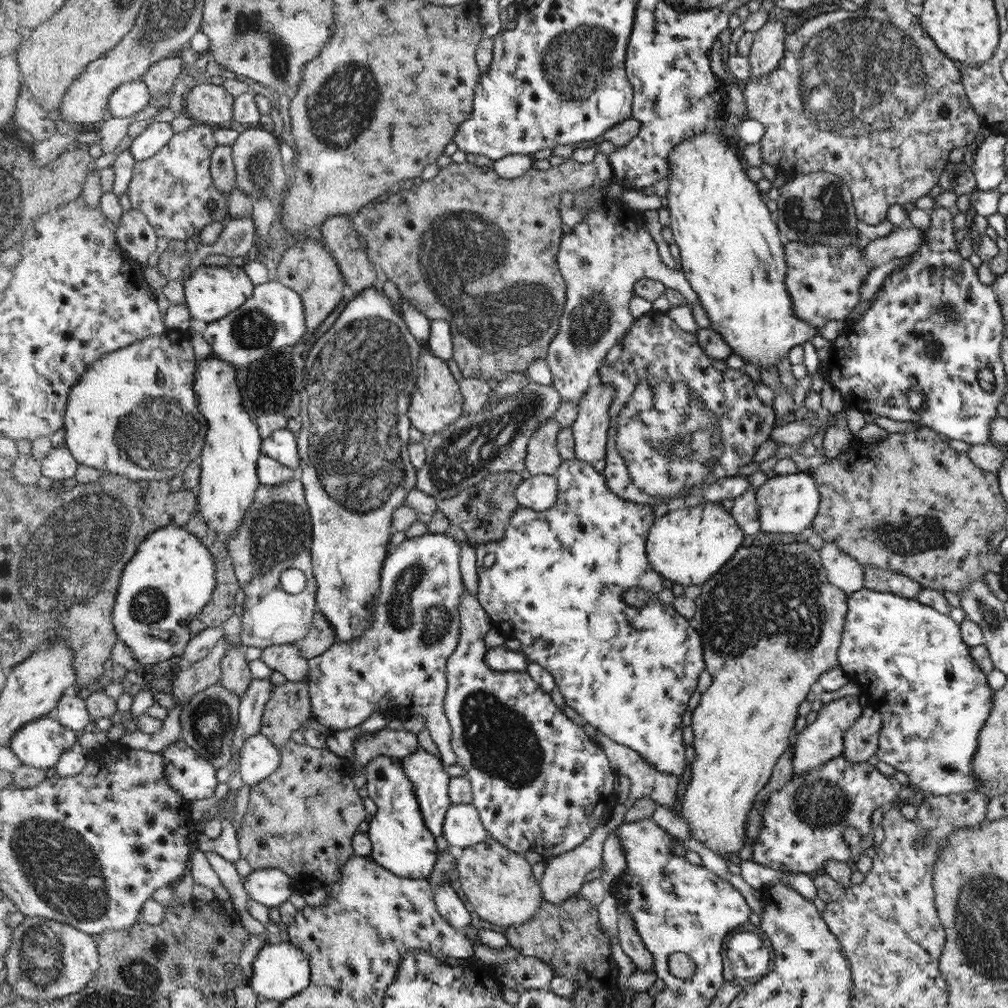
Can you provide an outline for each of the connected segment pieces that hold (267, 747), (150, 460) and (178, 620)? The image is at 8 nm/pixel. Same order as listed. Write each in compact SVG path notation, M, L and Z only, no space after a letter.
M256 734L245 740L239 756L239 772L244 784L254 786L270 776L281 759L278 747L271 743L264 734Z
M170 328L164 334L145 338L132 346L107 354L91 366L91 369L72 391L65 424L68 449L74 452L74 456L79 460L80 465L93 467L102 473L120 474L120 476L132 481L156 480L166 483L173 477L184 475L193 463L199 462L203 458L204 448L207 446L208 431L211 426L207 415L203 413L202 402L199 402L199 393L195 386L198 382L198 356L196 356L194 344L190 340L192 340L190 330Z
M166 526L150 535L148 542L144 542L140 554L136 554L136 558L132 560L132 566L127 566L125 570L114 615L119 637L134 651L135 657L146 672L164 660L184 656L191 641L194 640L190 626L194 618L199 618L208 603L214 599L217 585L215 554L199 536L187 528Z

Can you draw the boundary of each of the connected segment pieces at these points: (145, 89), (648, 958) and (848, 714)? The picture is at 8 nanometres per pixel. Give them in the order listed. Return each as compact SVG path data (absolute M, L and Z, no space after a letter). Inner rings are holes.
M144 78L127 82L117 88L111 96L110 116L132 121L136 114L140 114L148 106L151 106L152 100L153 96L149 84Z
M618 912L617 926L619 945L637 969L644 973L654 970L654 958L644 947L642 938L636 932L636 925L633 924L631 916L627 912Z
M856 695L844 696L824 704L817 712L817 719L806 725L806 729L794 739L793 774L807 773L843 754L846 748L846 733L862 716L864 705Z

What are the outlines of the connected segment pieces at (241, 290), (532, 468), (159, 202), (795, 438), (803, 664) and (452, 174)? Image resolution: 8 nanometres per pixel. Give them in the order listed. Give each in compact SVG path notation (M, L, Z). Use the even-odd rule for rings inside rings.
M202 264L192 269L186 277L187 305L190 307L193 318L204 320L207 323L219 321L232 311L239 309L244 301L251 297L254 284L244 274L243 267L234 264L227 266L211 266Z
M552 416L544 421L529 438L524 461L525 468L532 476L555 475L562 465L557 448L559 429L559 424Z
M197 123L190 130L175 134L156 156L137 162L128 194L133 207L147 214L160 236L183 240L190 245L194 234L228 215L230 200L216 186L211 169L213 154L219 145L215 127ZM210 200L218 204L215 211L208 209Z
M810 390L803 404L807 408L805 418L796 420L791 417L772 431L772 438L778 445L799 446L805 440L818 441L822 433L829 428L829 420L833 413L822 407L820 393Z
M808 541L781 543L775 544L775 546L778 548L751 545L748 548L740 548L740 554L736 554L736 558L732 558L732 562L728 562L728 566L724 566L724 570L720 570L720 574L716 574L716 578L712 578L712 582L703 583L704 586L701 586L702 594L695 600L695 615L689 619L691 625L702 636L703 645L706 647L704 658L707 659L707 670L712 676L712 683L702 694L692 713L691 726L696 758L691 768L692 781L680 796L680 809L677 814L690 825L691 838L703 842L710 850L718 853L725 860L729 860L732 853L738 853L745 843L747 814L755 803L760 790L770 780L771 774L775 770L775 764L783 756L786 748L789 747L792 726L796 726L795 722L798 718L798 706L806 700L808 692L810 692L813 684L819 681L821 674L833 666L839 666L838 652L843 642L843 628L847 618L847 601L850 597L846 596L844 590L840 590L828 582L827 572L820 563L820 551L812 547Z
M570 158L566 162L552 165L548 170L528 169L518 178L500 178L496 176L490 166L480 167L474 163L449 163L442 167L438 174L429 180L418 180L411 189L391 192L387 201L374 201L366 204L358 212L347 213L354 229L365 237L366 256L373 262L373 266L380 265L387 278L399 286L399 292L408 298L414 306L428 319L444 319L452 326L453 365L462 377L476 376L486 380L506 380L510 372L524 372L530 363L537 358L546 359L551 342L559 330L559 320L562 317L567 300L567 283L563 278L559 266L559 250L561 249L562 221L560 207L562 192L576 192L587 188L596 182L596 166L594 163L579 163Z

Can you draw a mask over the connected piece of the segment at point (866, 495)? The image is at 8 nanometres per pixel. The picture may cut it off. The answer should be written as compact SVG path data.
M920 428L920 430L914 430L914 432L906 432L906 434L890 433L886 440L876 443L866 443L859 438L854 438L849 450L842 451L836 458L827 459L825 464L811 469L811 474L818 484L822 502L819 505L818 516L810 528L814 533L819 534L825 542L836 543L841 551L847 552L848 556L857 560L863 567L872 565L890 569L897 573L904 573L918 582L918 585L921 585L924 589L936 589L938 592L941 589L941 591L951 592L959 596L966 589L966 586L980 581L985 575L994 578L1000 577L1006 558L998 550L991 551L988 548L990 538L994 536L994 533L1002 531L1004 523L1007 522L1007 501L1003 498L1002 488L999 486L999 476L988 472L988 470L978 468L970 461L967 452L956 452L954 448L950 448L936 434L935 430Z

